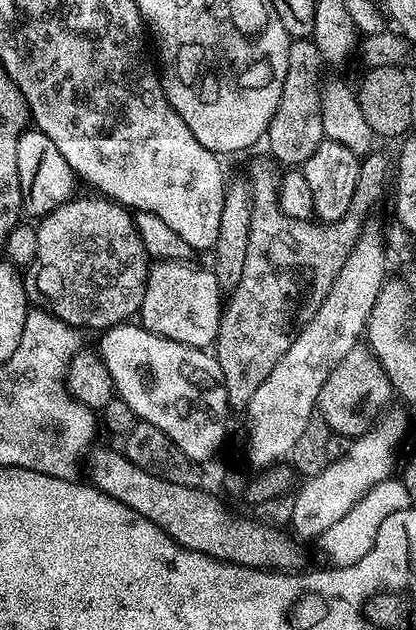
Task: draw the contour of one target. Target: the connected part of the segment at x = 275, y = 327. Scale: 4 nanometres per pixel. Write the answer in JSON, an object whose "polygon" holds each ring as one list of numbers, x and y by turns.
{"polygon":[[262,155,251,166,248,167,247,173,251,176,251,185,249,184,249,202,251,204,251,225,249,227,249,237,247,239,247,250,245,251,245,271,241,271,241,283,226,298,223,306,223,315,219,319,219,330,215,336,215,344,213,346,213,356,217,359,217,363,221,367,221,375,223,376,223,386,227,392,227,403,232,410,246,410,247,405,253,399,253,391,257,391,257,387,261,387,261,383,265,383,265,378,269,375,269,371,273,371,273,367,277,367,277,363,281,359,281,355,285,355,285,351,289,351,289,347,293,343,293,339,299,334,300,329,309,323,309,319,313,319,313,315,321,307,321,303,325,299,325,295,329,295,329,291,333,287,333,279,337,279,337,275,341,271,341,267,345,263,345,259,349,259,349,251,353,251,356,230,339,229,343,227,332,228,330,224,320,223,318,220,298,221,289,216,289,214,279,206,279,185,281,182,281,169,278,164,270,156]]}

